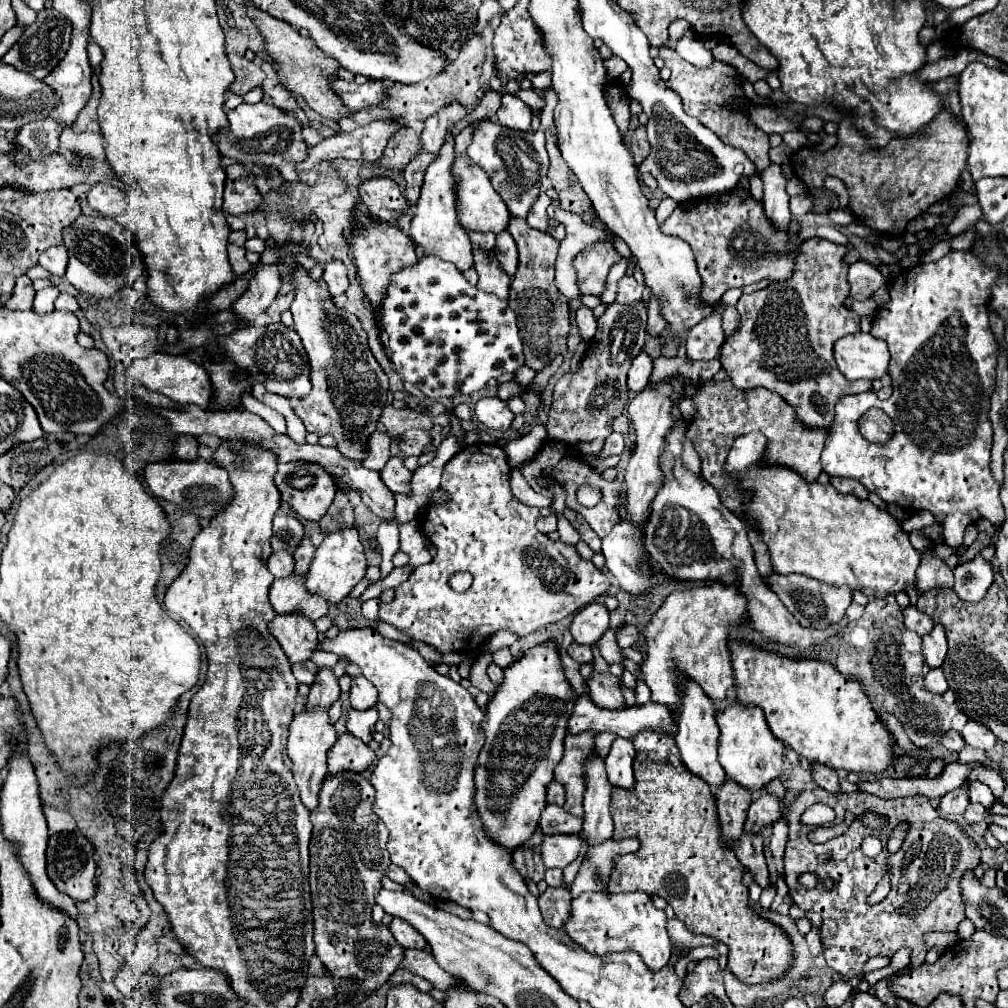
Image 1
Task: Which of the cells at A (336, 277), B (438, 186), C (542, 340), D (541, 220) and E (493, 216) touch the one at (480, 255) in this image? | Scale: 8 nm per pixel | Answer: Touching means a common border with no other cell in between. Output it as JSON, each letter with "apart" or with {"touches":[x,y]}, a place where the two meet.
{"A":"apart","B":{"touches":[473,257]},"C":{"touches":[509,288]},"D":"apart","E":"apart"}

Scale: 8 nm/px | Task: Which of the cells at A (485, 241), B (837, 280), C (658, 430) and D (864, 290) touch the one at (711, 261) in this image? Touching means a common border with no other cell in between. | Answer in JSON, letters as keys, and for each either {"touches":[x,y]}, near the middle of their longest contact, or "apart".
{"A":"apart","B":{"touches":[791,269]},"C":"apart","D":"apart"}

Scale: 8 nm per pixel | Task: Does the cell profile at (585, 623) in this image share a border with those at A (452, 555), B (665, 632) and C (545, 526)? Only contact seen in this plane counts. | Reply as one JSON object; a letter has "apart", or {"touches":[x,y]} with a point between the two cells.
{"A":{"touches":[585,605]},"B":"apart","C":"apart"}

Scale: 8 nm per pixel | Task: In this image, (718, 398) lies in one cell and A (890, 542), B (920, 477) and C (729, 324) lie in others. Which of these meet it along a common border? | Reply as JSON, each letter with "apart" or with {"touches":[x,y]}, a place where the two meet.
{"A":{"touches":[765,460]},"B":{"touches":[822,450]},"C":"apart"}

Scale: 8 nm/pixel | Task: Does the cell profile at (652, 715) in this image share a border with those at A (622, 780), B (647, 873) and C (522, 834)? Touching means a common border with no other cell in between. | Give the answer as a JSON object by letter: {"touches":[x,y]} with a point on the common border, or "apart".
{"A":{"touches":[624,738]},"B":{"touches":[651,730]},"C":{"touches":[570,715]}}

